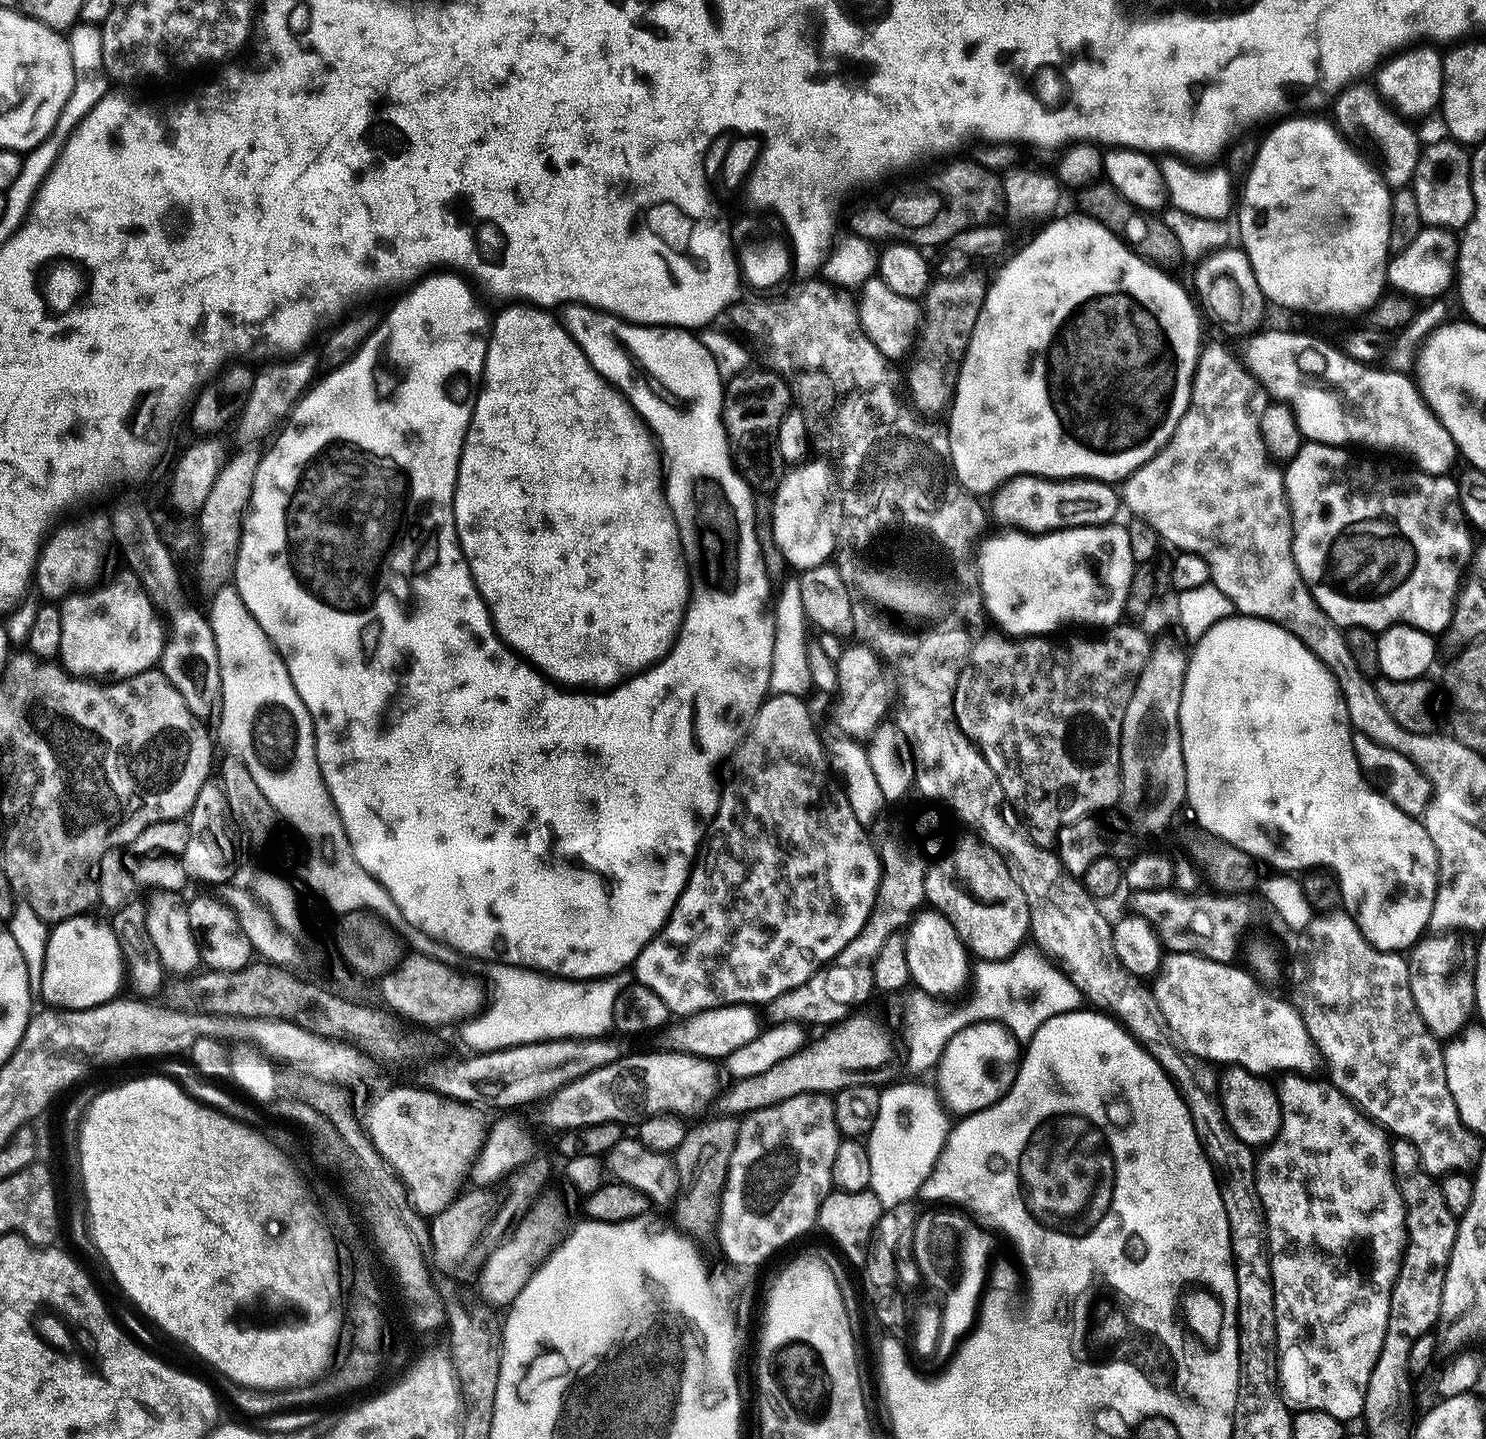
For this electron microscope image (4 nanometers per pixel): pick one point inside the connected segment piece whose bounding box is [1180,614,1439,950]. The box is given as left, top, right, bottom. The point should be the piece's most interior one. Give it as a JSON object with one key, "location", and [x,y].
{"location":[1271,768]}

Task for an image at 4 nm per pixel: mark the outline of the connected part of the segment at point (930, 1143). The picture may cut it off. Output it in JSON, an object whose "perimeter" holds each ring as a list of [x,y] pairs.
{"perimeter":[[[896,1084],[880,1094],[878,1118],[866,1137],[870,1154],[870,1191],[885,1209],[906,1204],[919,1193],[934,1170],[940,1151],[948,1141],[950,1116],[935,1087],[924,1084]]]}

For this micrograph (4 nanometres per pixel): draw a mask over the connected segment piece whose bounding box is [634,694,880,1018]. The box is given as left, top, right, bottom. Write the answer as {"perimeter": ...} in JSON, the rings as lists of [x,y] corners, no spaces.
{"perimeter":[[[769,695],[760,708],[756,719],[752,721],[739,748],[734,753],[736,760],[736,777],[723,785],[720,793],[720,805],[716,817],[706,829],[692,872],[688,875],[688,885],[682,890],[674,910],[669,914],[662,930],[638,954],[634,965],[635,983],[649,988],[666,1002],[669,1013],[673,1017],[687,1018],[702,1010],[721,1008],[727,1004],[750,1004],[766,1006],[778,994],[786,994],[786,990],[794,990],[794,986],[802,986],[819,968],[823,968],[829,960],[852,941],[868,921],[870,910],[874,906],[874,898],[878,894],[880,881],[880,854],[877,845],[868,837],[869,829],[858,822],[851,810],[847,794],[841,781],[829,767],[823,746],[817,732],[817,721],[812,721],[812,712],[804,705],[805,701],[798,696]]]}

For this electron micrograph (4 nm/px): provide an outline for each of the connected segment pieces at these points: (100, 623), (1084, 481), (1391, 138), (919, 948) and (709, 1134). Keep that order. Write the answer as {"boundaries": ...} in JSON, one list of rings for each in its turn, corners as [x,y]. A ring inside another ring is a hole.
{"boundaries":[[[[123,570],[101,588],[77,590],[60,604],[62,646],[59,663],[73,676],[123,678],[155,669],[166,641],[166,624],[156,613],[157,605],[148,596],[132,571]]],[[[1015,476],[1007,480],[1002,487],[996,489],[991,497],[990,512],[996,515],[1000,526],[1007,526],[1012,530],[1043,534],[1058,532],[1062,528],[1089,528],[1095,524],[1111,524],[1117,519],[1116,511],[1121,511],[1122,500],[1111,483],[1103,480],[1089,480],[1087,478],[1069,478],[1067,480],[1049,480],[1047,476]]],[[[1353,82],[1335,93],[1331,119],[1349,141],[1361,140],[1365,149],[1372,148],[1371,155],[1378,165],[1378,171],[1389,189],[1399,190],[1411,185],[1416,175],[1416,164],[1420,161],[1422,141],[1417,129],[1412,128],[1375,87],[1367,88],[1364,82]]],[[[921,910],[906,929],[906,962],[910,965],[911,983],[927,996],[945,998],[960,992],[970,980],[970,953],[958,938],[954,926],[935,910]]],[[[721,1115],[715,1119],[700,1124],[697,1128],[689,1127],[681,1144],[674,1151],[676,1178],[679,1181],[678,1197],[674,1202],[676,1220],[693,1237],[700,1236],[703,1232],[711,1233],[715,1227],[730,1158],[738,1142],[740,1120],[735,1116]]]]}

